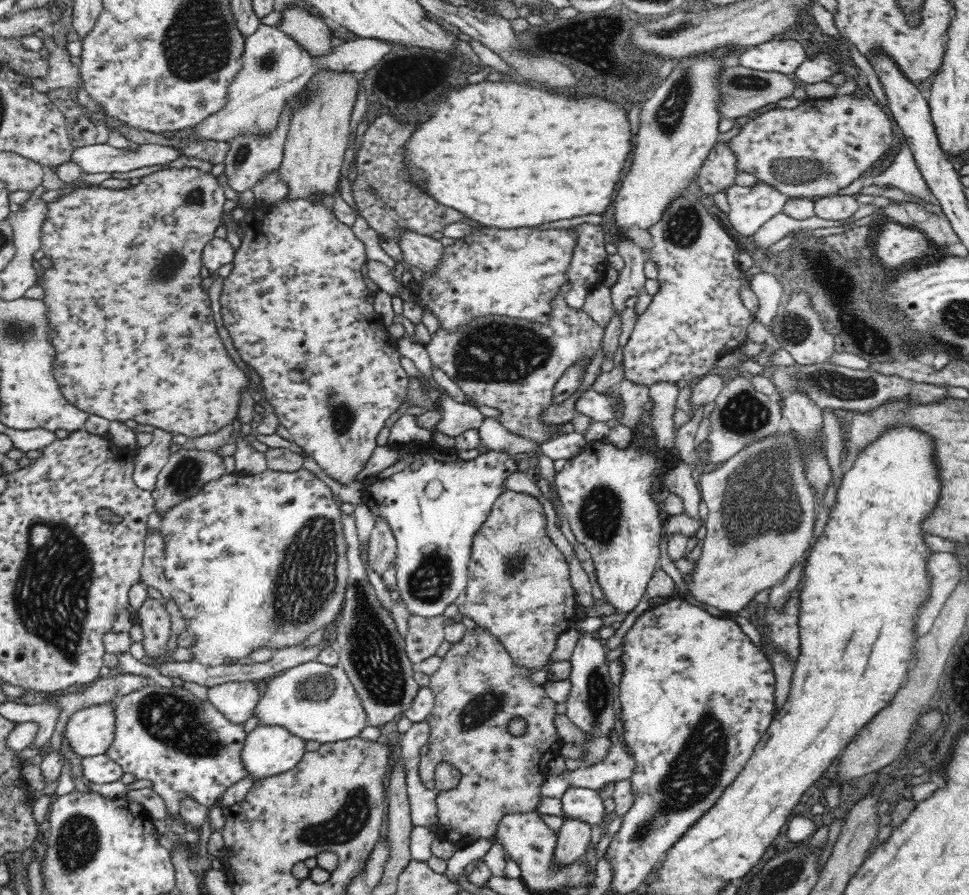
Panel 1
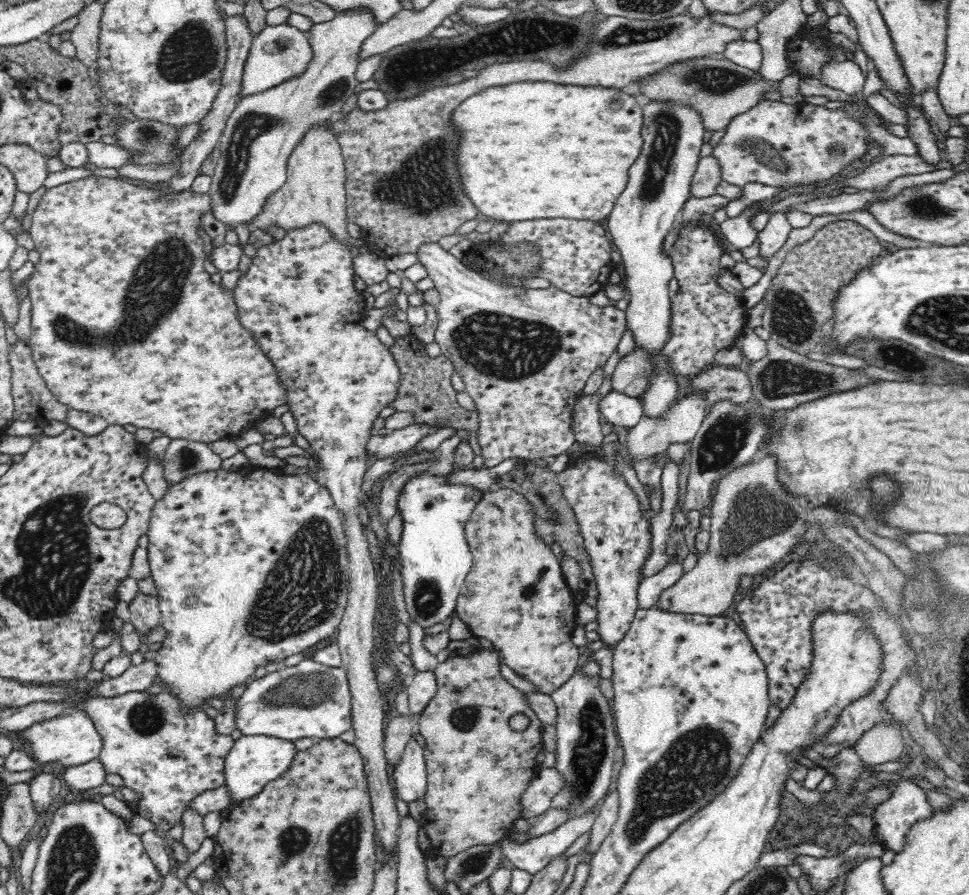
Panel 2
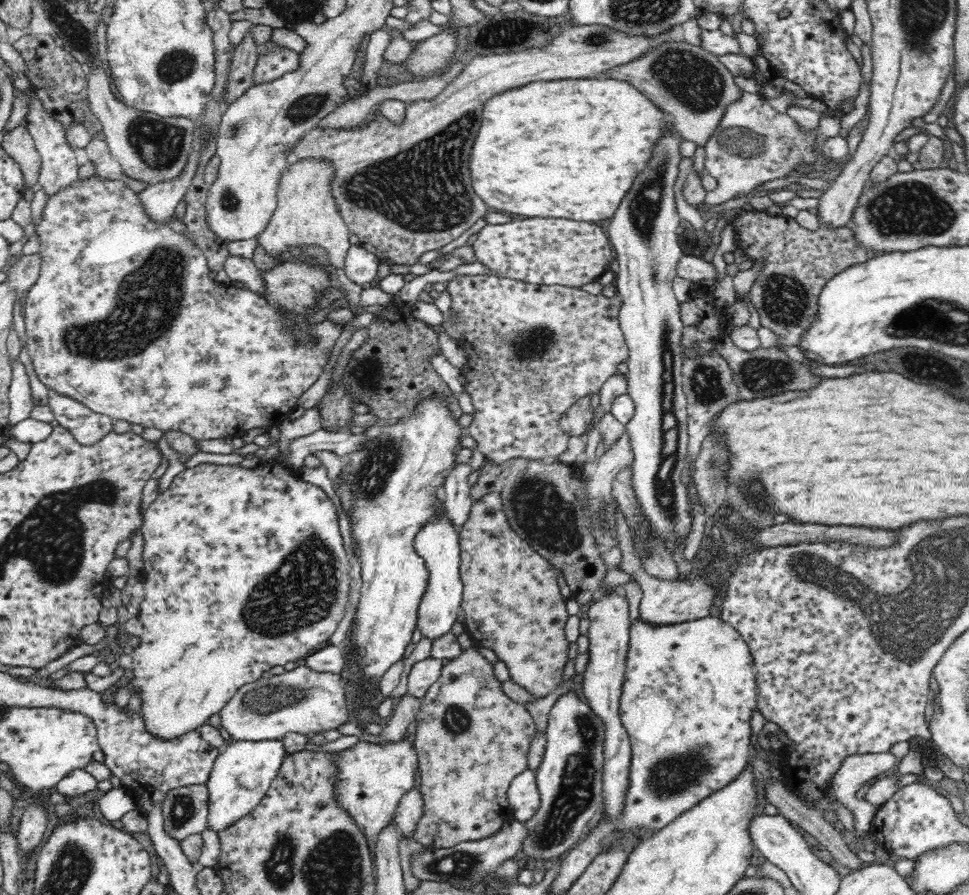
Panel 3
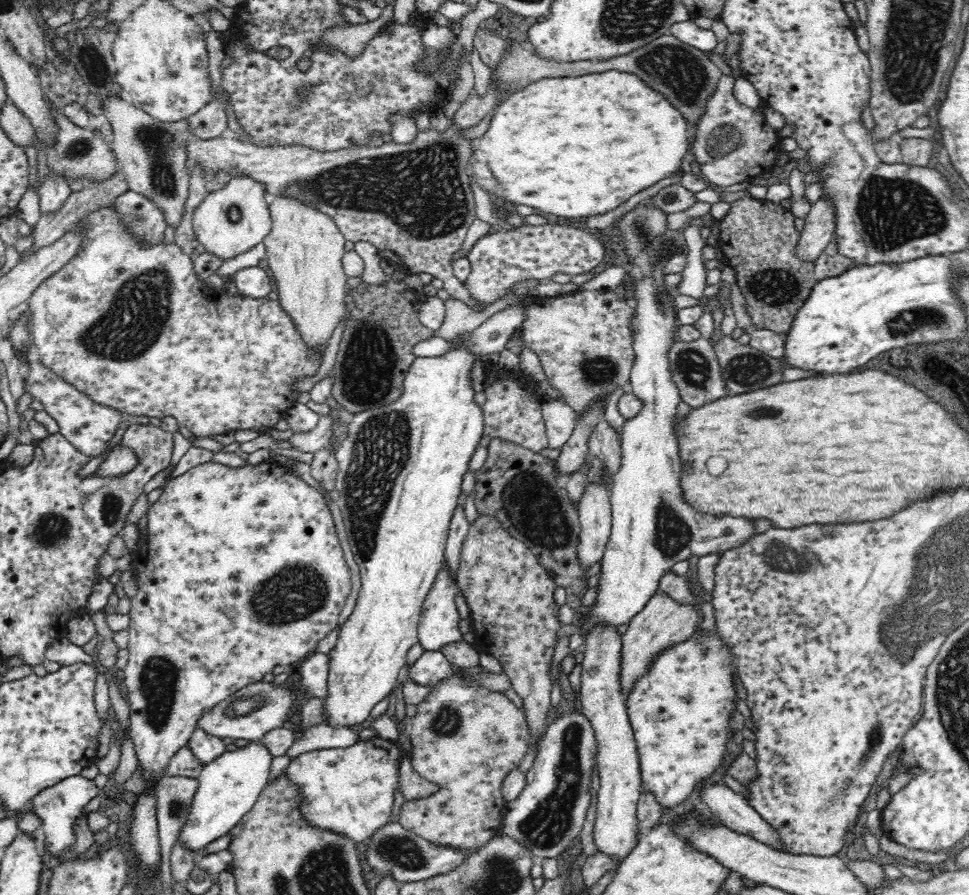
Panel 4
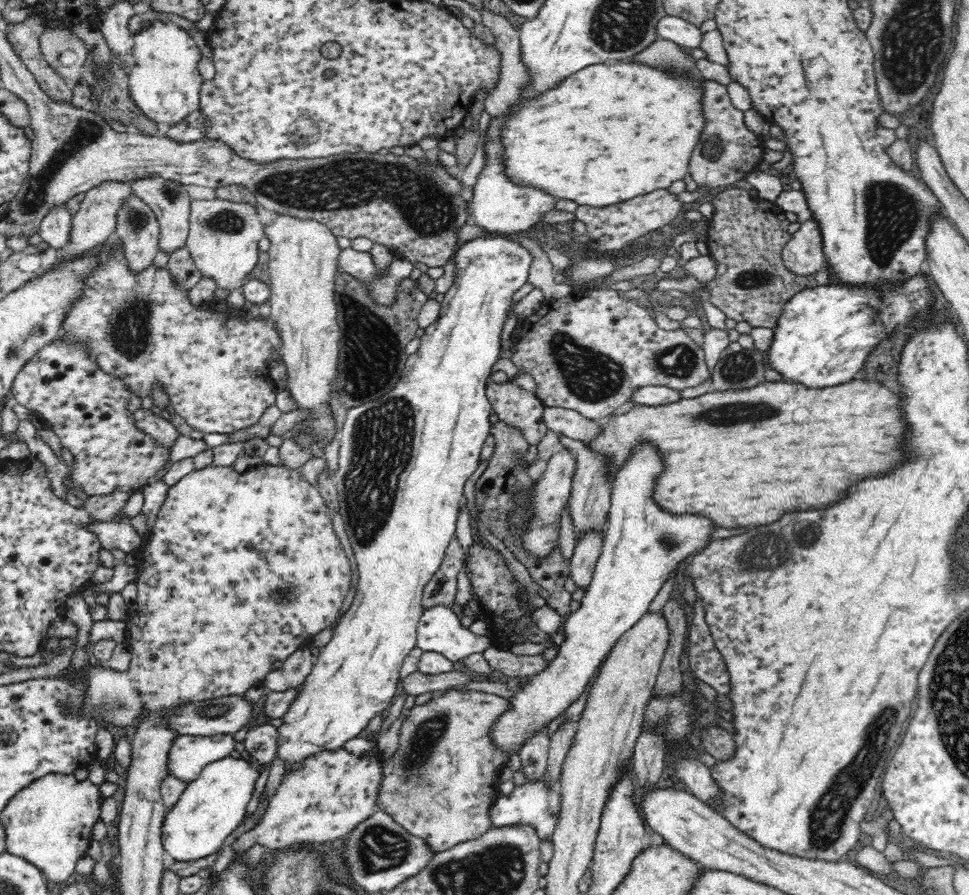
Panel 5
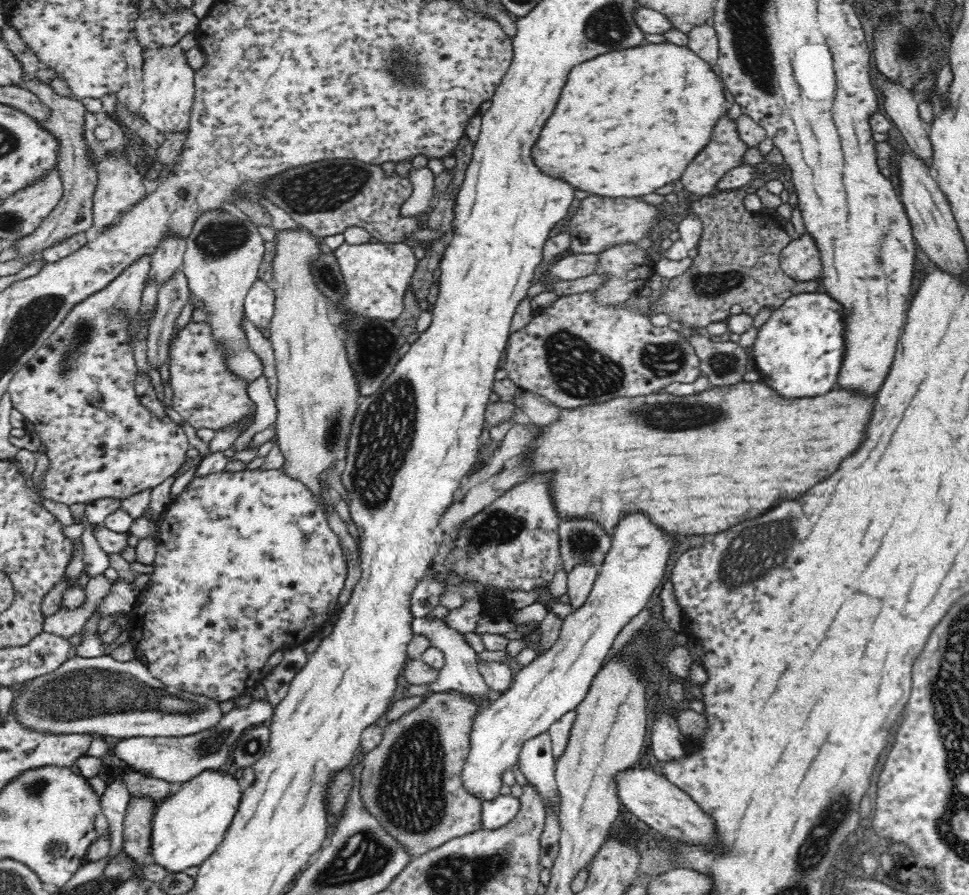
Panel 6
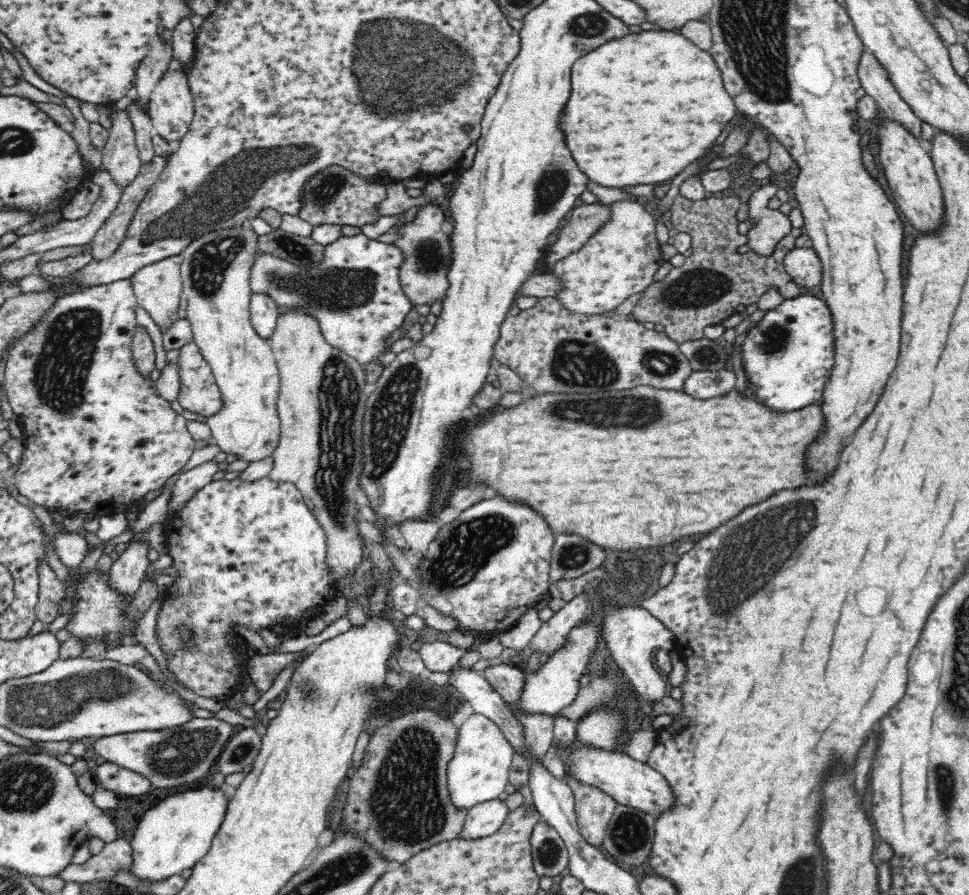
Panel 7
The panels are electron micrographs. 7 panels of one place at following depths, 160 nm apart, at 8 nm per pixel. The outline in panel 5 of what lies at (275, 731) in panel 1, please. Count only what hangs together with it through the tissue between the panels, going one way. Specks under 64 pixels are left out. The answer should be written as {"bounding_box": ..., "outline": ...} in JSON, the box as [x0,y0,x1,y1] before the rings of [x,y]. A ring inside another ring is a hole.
{"bounding_box":[162,755,258,862],"outline":[[[237,755],[207,764],[198,778],[187,783],[184,792],[162,822],[162,845],[176,862],[194,862],[218,853],[226,837],[242,822],[258,778],[254,765]]]}

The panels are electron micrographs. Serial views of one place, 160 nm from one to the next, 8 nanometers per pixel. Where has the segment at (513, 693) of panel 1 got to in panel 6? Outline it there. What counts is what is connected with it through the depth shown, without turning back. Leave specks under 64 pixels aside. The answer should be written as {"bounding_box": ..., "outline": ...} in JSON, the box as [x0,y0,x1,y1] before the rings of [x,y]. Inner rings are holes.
{"bounding_box":[359,692,484,858],"outline":[[[456,692],[432,693],[408,714],[388,722],[382,728],[380,743],[370,752],[364,753],[364,758],[359,763],[359,791],[364,809],[378,819],[384,831],[413,858],[436,849],[452,838],[481,829],[482,801],[464,789],[460,770],[468,756],[468,734],[472,728],[472,720],[482,708],[484,706],[480,706],[478,701]]]}

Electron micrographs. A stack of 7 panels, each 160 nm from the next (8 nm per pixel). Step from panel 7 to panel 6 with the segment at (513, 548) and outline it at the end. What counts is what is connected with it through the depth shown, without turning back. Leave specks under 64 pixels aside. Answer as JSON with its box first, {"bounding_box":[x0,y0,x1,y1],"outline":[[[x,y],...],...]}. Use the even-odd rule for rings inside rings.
{"bounding_box":[442,473,560,621],"outline":[[[536,473],[531,476],[532,478],[527,478],[521,484],[514,486],[512,489],[509,489],[504,495],[498,496],[494,502],[490,502],[490,504],[486,504],[480,512],[476,512],[474,516],[470,516],[464,523],[460,525],[460,528],[457,530],[457,535],[455,538],[451,538],[447,543],[447,553],[442,556],[444,560],[444,564],[448,570],[449,576],[457,576],[460,581],[455,584],[459,587],[459,594],[462,596],[464,603],[466,601],[478,601],[478,603],[482,604],[484,607],[484,614],[491,615],[492,618],[505,618],[508,621],[511,621],[510,618],[510,604],[508,600],[506,600],[504,593],[506,591],[513,590],[524,590],[524,592],[530,592],[530,590],[534,590],[534,588],[543,587],[552,582],[552,578],[556,572],[558,572],[560,568],[560,551],[559,551],[559,524],[560,517],[556,515],[556,509],[554,509],[554,505],[552,505],[552,498],[550,498],[549,492],[549,478],[548,473]]]}

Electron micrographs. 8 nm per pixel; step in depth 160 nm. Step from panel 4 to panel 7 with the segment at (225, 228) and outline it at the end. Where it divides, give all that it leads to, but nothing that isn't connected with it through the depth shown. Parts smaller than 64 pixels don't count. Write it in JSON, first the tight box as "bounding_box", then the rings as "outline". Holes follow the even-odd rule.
{"bounding_box":[181,225,281,463],"outline":[[[243,225],[217,230],[192,241],[182,252],[181,277],[183,293],[186,295],[187,320],[193,332],[193,341],[199,347],[205,362],[209,365],[216,385],[220,390],[220,401],[224,407],[207,418],[211,437],[220,451],[236,459],[253,463],[272,457],[280,442],[281,421],[278,413],[280,376],[276,358],[268,340],[263,339],[252,326],[249,304],[252,289],[248,274],[256,256],[258,235]]]}

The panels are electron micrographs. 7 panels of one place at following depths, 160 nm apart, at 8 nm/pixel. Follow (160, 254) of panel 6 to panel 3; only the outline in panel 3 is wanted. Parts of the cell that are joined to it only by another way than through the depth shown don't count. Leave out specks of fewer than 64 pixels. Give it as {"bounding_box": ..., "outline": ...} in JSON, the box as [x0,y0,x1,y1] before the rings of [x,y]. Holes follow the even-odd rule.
{"bounding_box":[86,63,197,185],"outline":[[[100,63],[86,74],[89,107],[99,118],[106,135],[110,153],[121,164],[124,174],[148,185],[155,185],[179,177],[194,152],[194,135],[197,123],[184,117],[162,118],[154,113],[138,111],[112,93],[110,78]]]}

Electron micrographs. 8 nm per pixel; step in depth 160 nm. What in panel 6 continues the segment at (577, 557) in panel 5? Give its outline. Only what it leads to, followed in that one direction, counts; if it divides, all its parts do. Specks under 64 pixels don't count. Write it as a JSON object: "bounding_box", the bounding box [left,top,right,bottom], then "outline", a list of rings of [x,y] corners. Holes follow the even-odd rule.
{"bounding_box":[567,563,600,611],"outline":[[[584,563],[576,565],[567,574],[568,605],[572,607],[572,611],[580,608],[587,601],[600,568],[600,565]]]}

